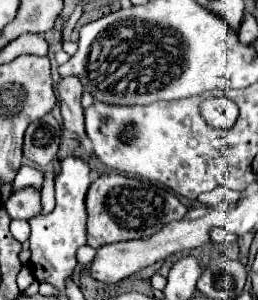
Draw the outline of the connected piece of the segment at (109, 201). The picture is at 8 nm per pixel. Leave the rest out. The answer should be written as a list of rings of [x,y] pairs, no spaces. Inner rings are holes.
[[[102,174],[100,178],[96,178],[86,194],[86,208],[88,244],[92,248],[136,238],[150,238],[156,232],[160,232],[166,224],[182,220],[188,212],[188,208],[170,190],[122,174]]]

